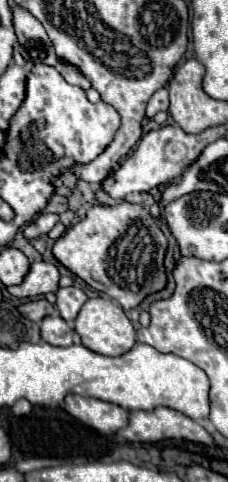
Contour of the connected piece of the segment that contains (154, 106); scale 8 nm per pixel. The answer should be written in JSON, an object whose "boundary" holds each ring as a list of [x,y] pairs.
{"boundary":[[[162,87],[160,91],[156,91],[150,101],[148,101],[148,109],[146,109],[146,115],[148,117],[154,117],[158,111],[168,111],[168,89]]]}

